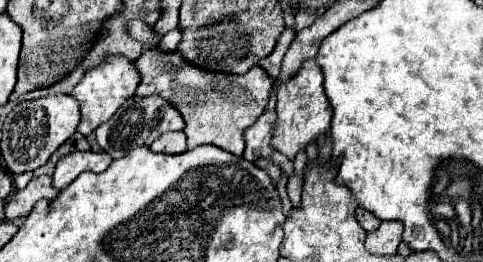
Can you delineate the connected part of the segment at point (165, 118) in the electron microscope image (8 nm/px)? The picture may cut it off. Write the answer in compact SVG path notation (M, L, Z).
M133 96L133 98L125 100L125 104L107 122L99 124L95 134L97 134L97 142L103 148L103 152L111 154L113 158L121 158L137 146L151 146L151 142L165 132L183 130L183 128L185 128L183 116L169 102L165 102L165 98L161 98L161 96L147 96L147 98Z

